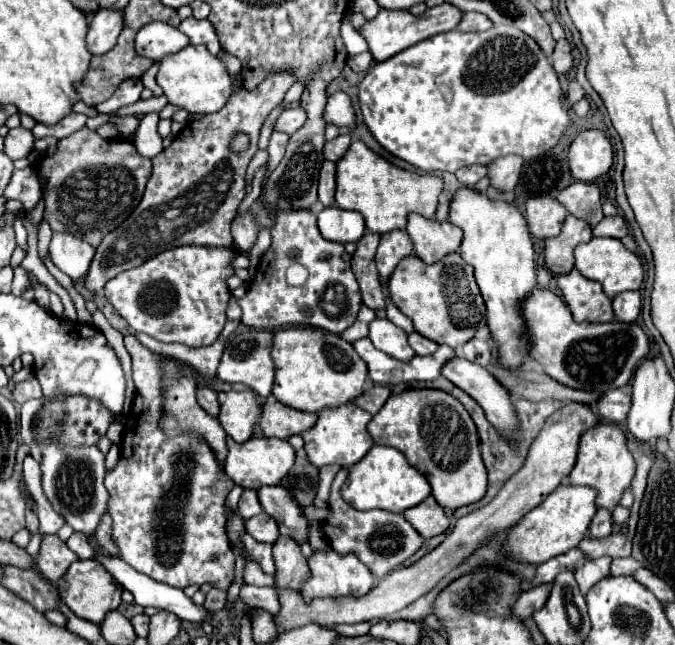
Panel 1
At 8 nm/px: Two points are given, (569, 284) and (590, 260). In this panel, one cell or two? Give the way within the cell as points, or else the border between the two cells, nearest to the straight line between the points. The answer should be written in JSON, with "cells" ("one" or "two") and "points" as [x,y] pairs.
{"cells":"two","points":[[575,268],[578,269],[578,271],[580,271],[580,273],[584,277],[601,283],[604,293],[611,300]]}

